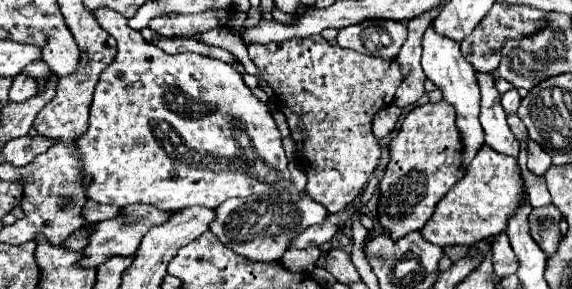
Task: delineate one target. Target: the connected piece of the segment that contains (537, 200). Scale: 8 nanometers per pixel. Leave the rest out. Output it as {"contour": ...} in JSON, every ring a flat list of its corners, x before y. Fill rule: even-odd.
{"contour":[[520,142,520,151,518,155,518,161,520,169,528,186,529,202,532,207,543,207,552,204,552,199,548,191,544,177,534,176,527,169,528,151,525,142],[541,178,541,179,537,179]]}

